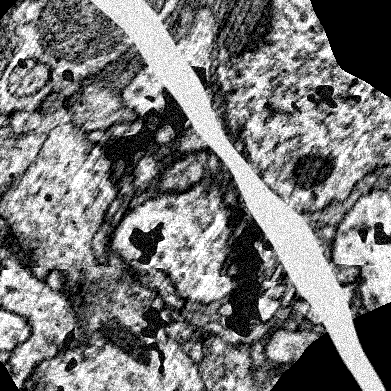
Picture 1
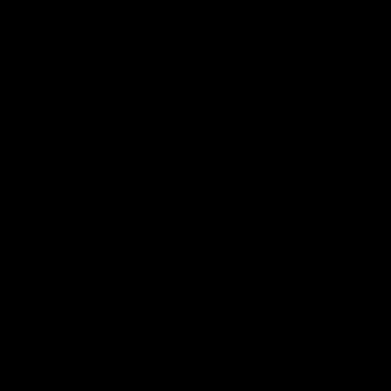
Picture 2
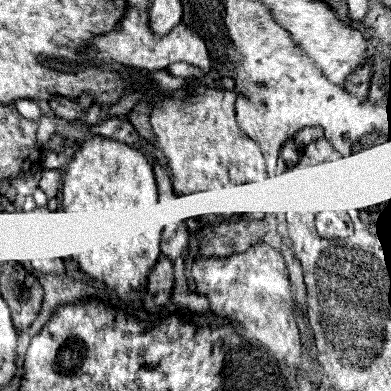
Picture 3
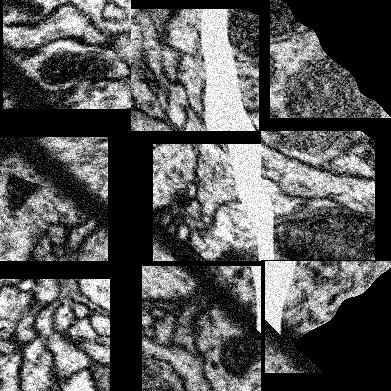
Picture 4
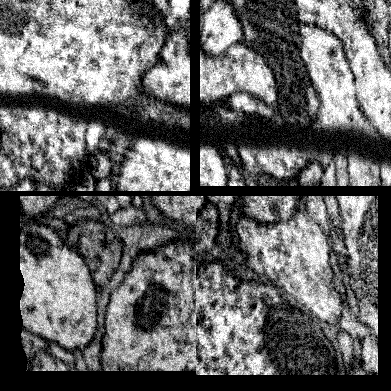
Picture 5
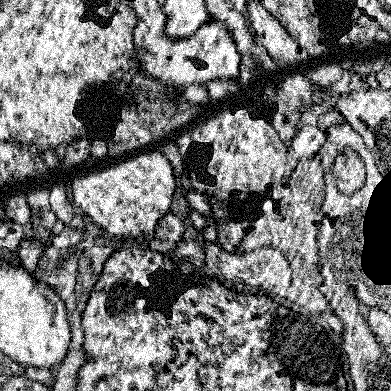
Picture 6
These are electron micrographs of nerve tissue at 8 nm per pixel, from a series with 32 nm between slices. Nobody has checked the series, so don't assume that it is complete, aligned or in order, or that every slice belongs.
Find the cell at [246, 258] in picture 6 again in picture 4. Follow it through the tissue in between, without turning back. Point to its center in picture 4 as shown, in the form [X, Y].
[241, 225]

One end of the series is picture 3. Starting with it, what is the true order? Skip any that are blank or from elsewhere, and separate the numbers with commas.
3, 5, 1, 6, 4

